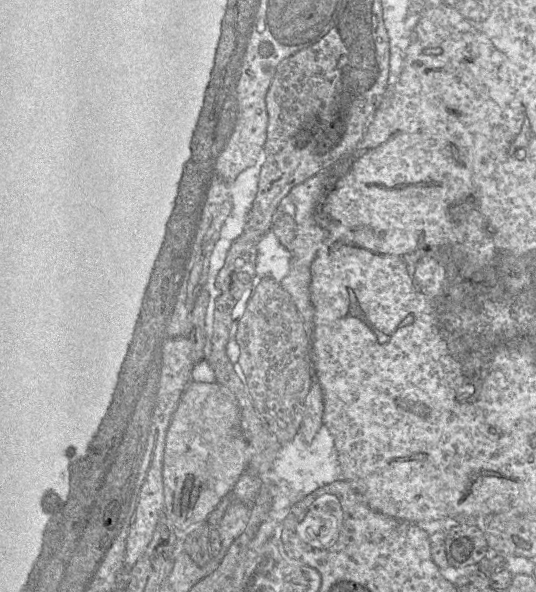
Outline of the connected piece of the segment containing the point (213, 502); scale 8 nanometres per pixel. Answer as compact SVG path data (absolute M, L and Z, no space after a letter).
M191 381L173 414L166 436L163 461L165 513L179 533L206 521L221 499L229 495L248 464L248 444L241 427L240 409L224 386Z

